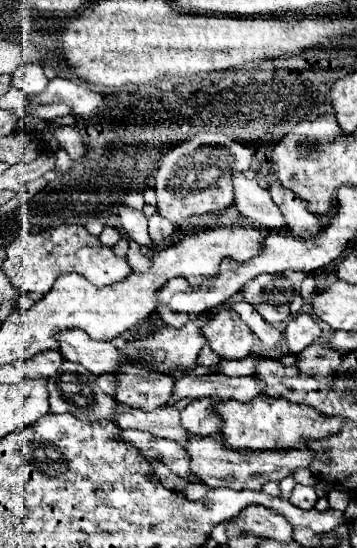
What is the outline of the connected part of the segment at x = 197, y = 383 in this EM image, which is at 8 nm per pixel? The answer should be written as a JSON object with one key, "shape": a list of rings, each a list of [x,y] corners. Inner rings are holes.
{"shape":[[[208,374],[208,376],[182,376],[176,378],[176,394],[168,400],[168,404],[174,404],[180,398],[220,398],[220,400],[238,400],[238,402],[250,402],[258,394],[264,392],[264,382],[256,376],[240,376],[230,378],[224,374]]]}

